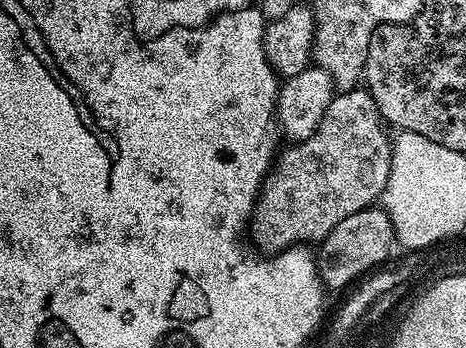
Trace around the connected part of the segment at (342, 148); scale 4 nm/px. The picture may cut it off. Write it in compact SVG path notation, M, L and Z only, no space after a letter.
M364 88L336 93L323 120L319 120L317 131L307 136L307 140L288 148L290 150L280 155L279 161L266 176L253 208L251 234L257 237L256 245L265 252L288 250L298 244L313 244L309 242L320 243L329 235L331 228L335 228L335 224L374 205L384 192L391 172L391 134L374 98Z

